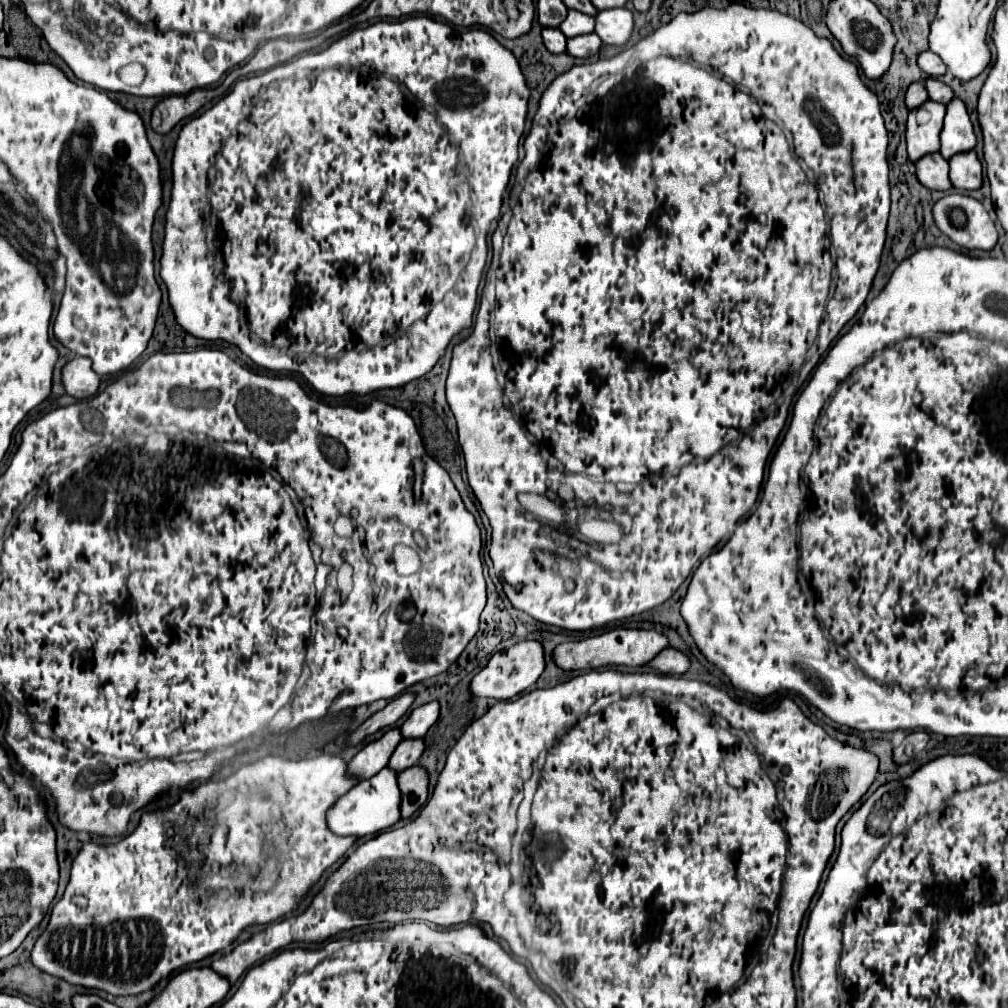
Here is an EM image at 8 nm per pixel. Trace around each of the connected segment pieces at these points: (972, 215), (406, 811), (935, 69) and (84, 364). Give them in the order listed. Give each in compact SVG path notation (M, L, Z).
M946 194L944 198L940 198L934 208L934 222L936 226L958 246L968 248L968 250L990 250L994 248L996 240L998 240L998 232L996 226L992 222L992 218L988 216L988 212L984 210L984 206L972 198L972 196L964 196L964 194Z
M420 766L406 768L398 774L398 788L402 794L400 802L400 816L402 820L412 818L428 798L428 774Z
M928 50L918 54L918 66L922 72L926 72L928 76L934 76L934 78L946 74L946 66L944 66L942 58L934 52L928 52Z
M76 356L62 368L62 384L66 394L86 400L96 394L100 386L100 376L92 370L92 364L88 358Z

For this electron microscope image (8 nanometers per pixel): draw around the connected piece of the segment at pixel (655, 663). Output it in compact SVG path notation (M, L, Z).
M664 648L646 666L660 674L682 674L688 670L690 660L674 648Z

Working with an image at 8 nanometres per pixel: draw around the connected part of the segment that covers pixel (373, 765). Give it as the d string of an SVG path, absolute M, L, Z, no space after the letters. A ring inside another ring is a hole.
M390 728L382 738L366 744L348 762L348 776L354 776L358 782L362 782L362 780L368 780L372 774L380 772L388 764L392 752L394 752L394 748L398 746L400 740L402 740L400 730Z

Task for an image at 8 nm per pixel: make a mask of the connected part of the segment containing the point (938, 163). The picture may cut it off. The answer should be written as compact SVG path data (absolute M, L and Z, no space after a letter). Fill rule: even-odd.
M938 152L926 154L916 162L916 176L920 184L930 190L950 190L952 188L948 180L948 160L944 160Z

